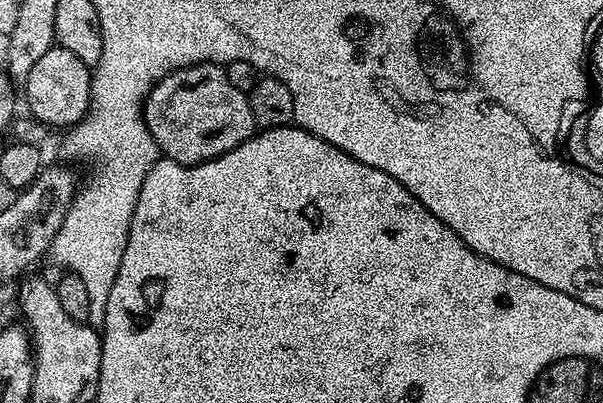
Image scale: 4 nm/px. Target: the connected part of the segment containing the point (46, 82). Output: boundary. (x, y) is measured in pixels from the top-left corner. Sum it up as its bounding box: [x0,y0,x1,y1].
[22,45,92,129]

